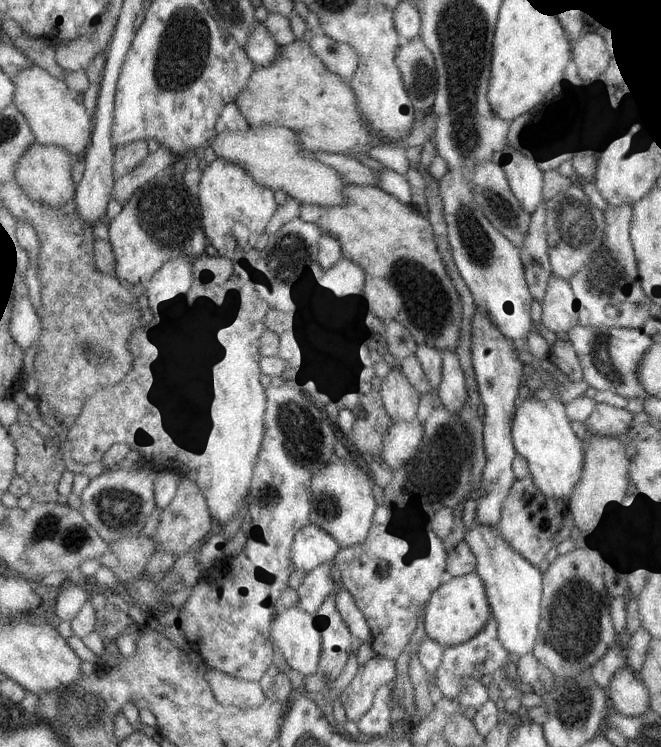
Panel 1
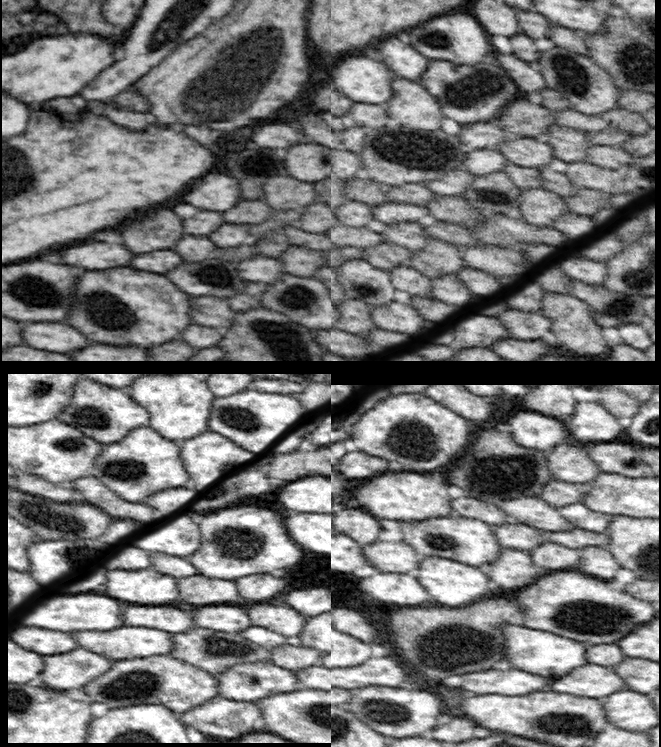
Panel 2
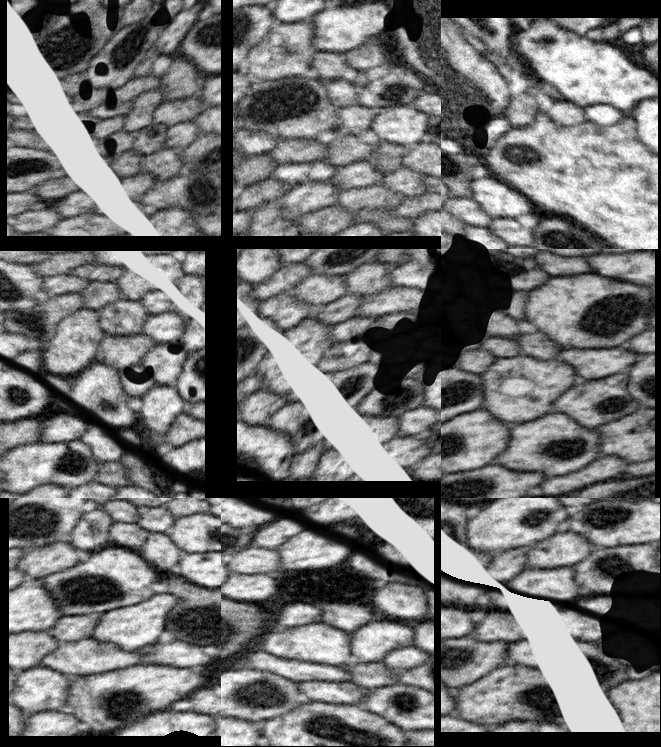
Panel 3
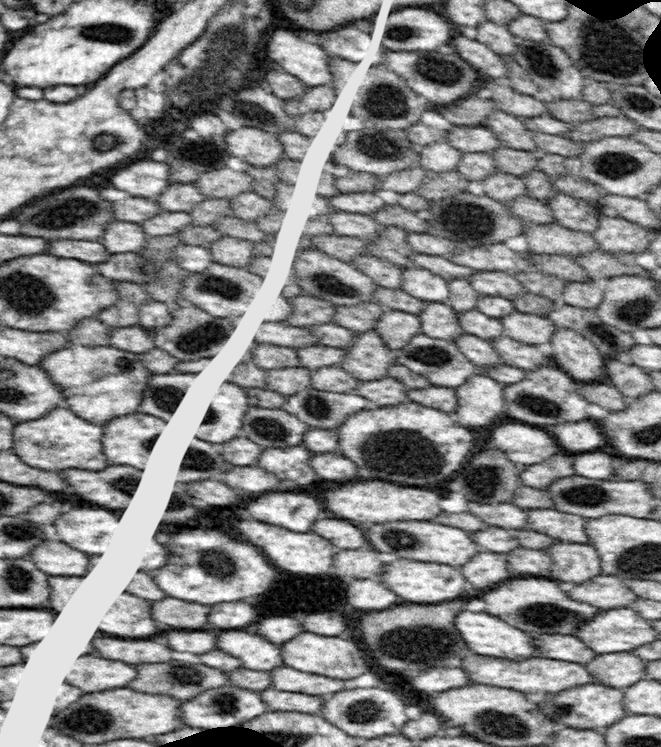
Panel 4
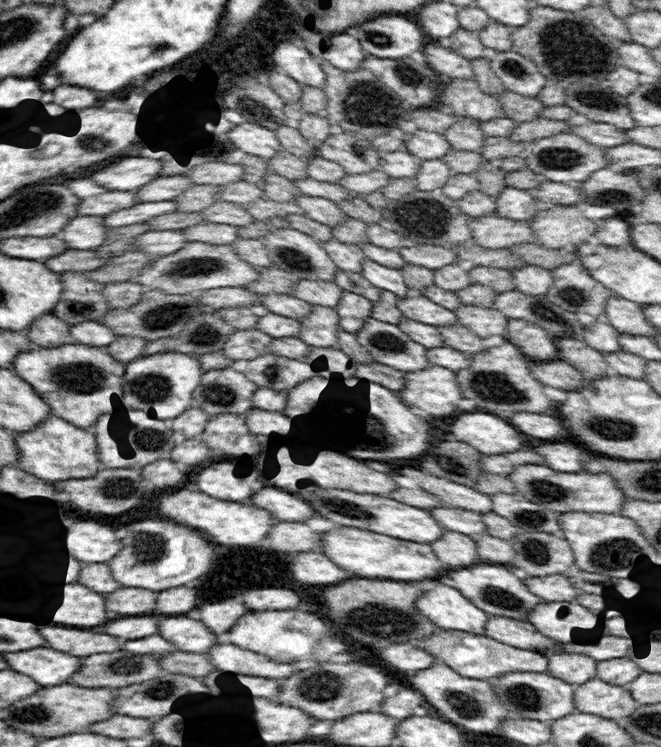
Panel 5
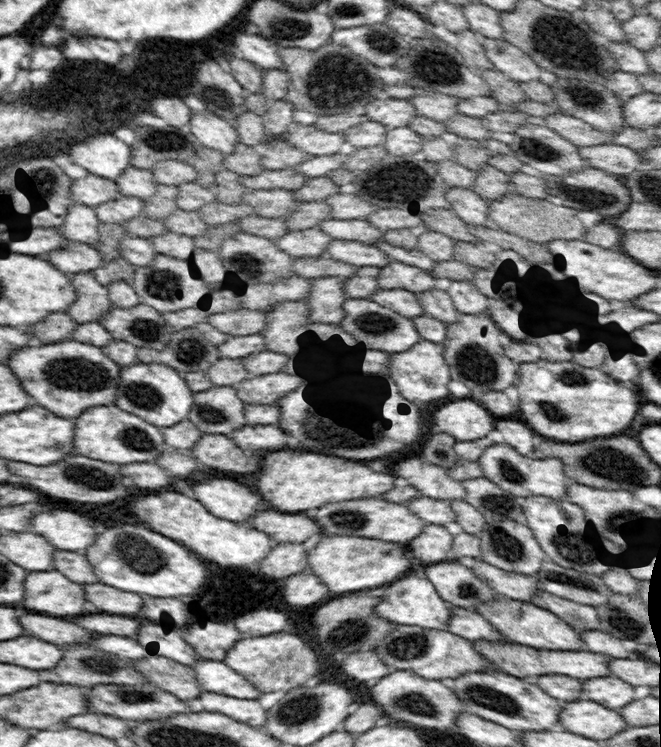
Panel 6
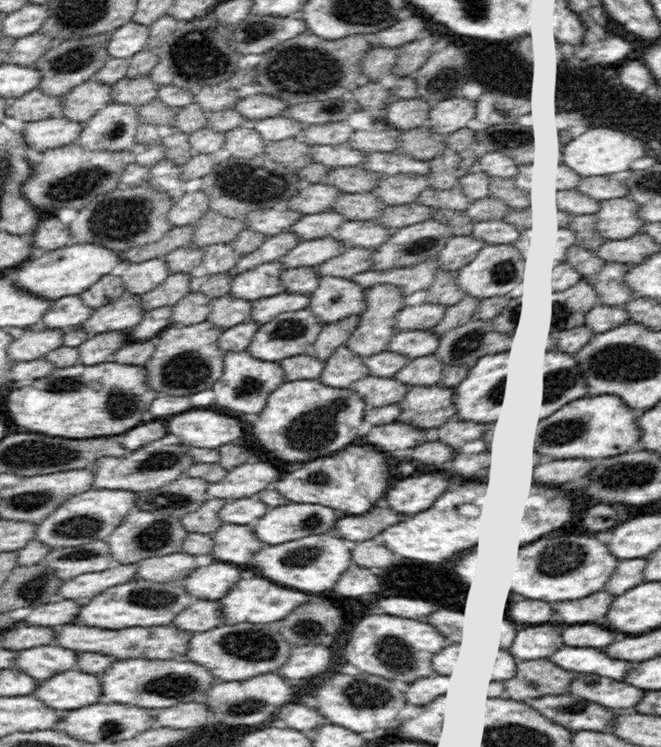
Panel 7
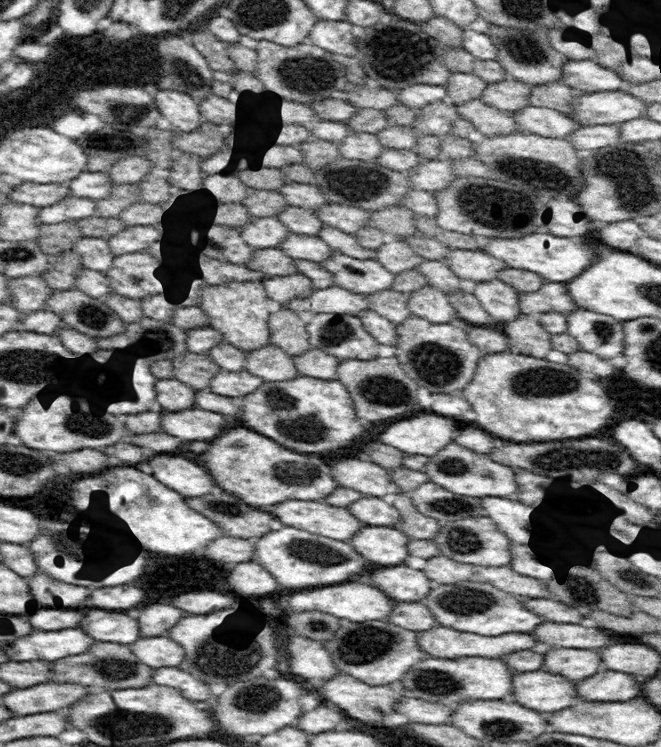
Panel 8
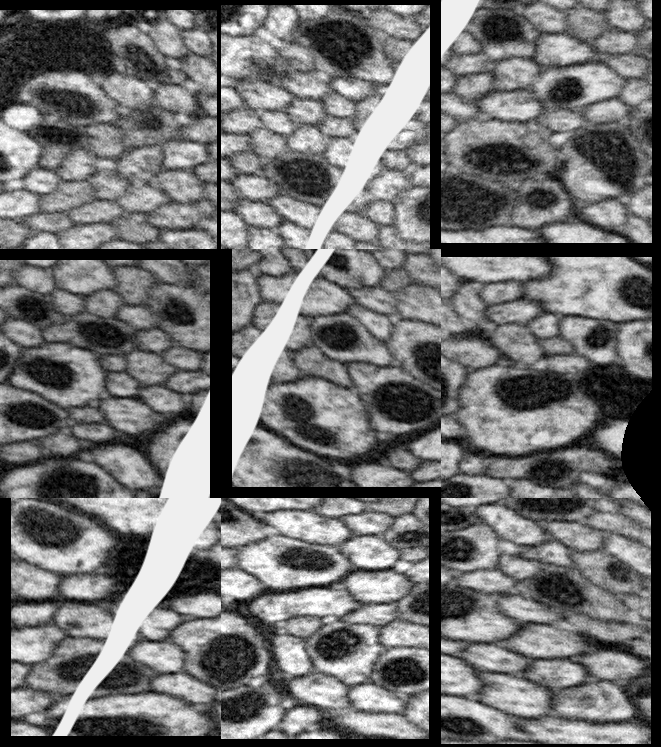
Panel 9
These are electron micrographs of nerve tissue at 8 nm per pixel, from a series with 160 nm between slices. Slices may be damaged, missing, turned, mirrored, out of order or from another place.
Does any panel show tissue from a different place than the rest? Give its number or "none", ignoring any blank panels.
1

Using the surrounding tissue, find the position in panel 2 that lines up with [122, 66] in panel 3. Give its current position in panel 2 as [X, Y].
[560, 85]

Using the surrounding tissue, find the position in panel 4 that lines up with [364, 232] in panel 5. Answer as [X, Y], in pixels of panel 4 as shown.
[375, 231]

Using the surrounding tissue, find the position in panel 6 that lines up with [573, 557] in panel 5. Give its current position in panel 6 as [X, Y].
[560, 558]

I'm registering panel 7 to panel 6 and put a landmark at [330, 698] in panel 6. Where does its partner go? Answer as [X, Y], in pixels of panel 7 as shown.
[311, 689]

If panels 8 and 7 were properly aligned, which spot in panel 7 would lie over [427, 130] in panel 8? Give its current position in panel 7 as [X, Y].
[197, 124]

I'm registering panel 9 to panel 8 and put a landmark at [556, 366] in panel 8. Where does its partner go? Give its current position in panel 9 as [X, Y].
[565, 375]

